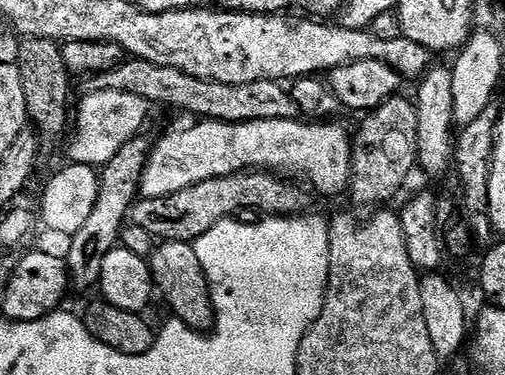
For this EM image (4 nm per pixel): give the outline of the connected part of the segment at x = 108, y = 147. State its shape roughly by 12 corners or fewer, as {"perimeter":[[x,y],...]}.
{"perimeter":[[94,91],[74,109],[73,165],[103,167],[145,132],[150,106]]}

